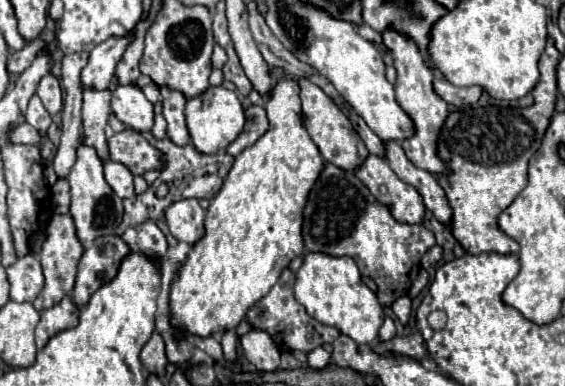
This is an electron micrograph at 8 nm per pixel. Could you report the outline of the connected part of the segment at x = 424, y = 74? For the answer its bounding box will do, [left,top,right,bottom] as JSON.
[380,28,448,174]

